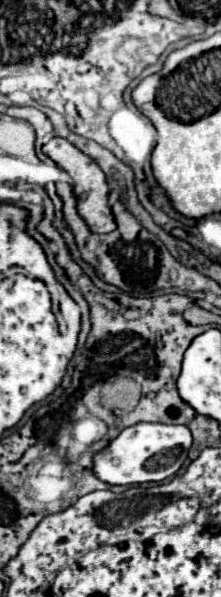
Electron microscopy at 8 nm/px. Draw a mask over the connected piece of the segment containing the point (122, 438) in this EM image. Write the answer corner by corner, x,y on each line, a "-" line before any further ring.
138,422
130,428
124,428
110,444
96,452
92,458
92,472
96,478
108,484
142,484
142,482
160,482
174,476
190,450
192,434
186,426
172,426
172,424
152,424
152,422

